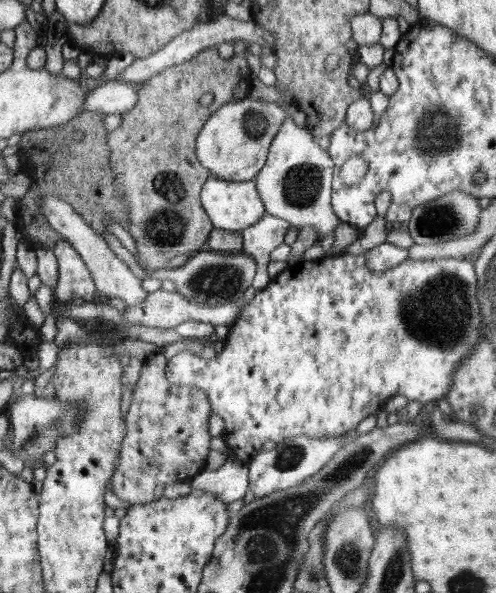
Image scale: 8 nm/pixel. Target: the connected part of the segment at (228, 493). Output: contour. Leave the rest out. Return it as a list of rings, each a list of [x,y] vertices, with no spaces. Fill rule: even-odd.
[[[227,458],[225,464],[221,464],[217,470],[197,474],[197,478],[193,478],[193,482],[191,482],[191,490],[203,490],[203,492],[215,494],[225,504],[243,500],[243,496],[249,488],[247,466],[249,464]]]

